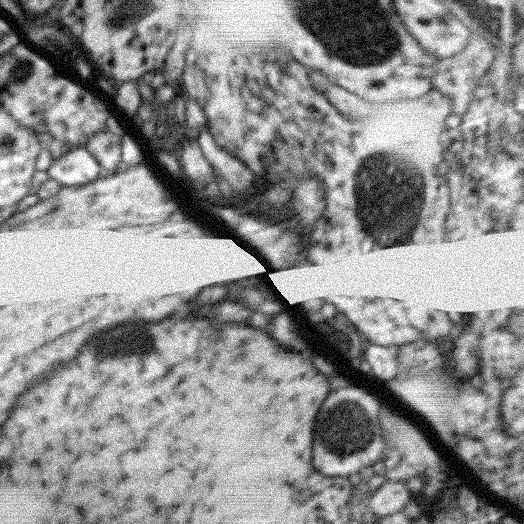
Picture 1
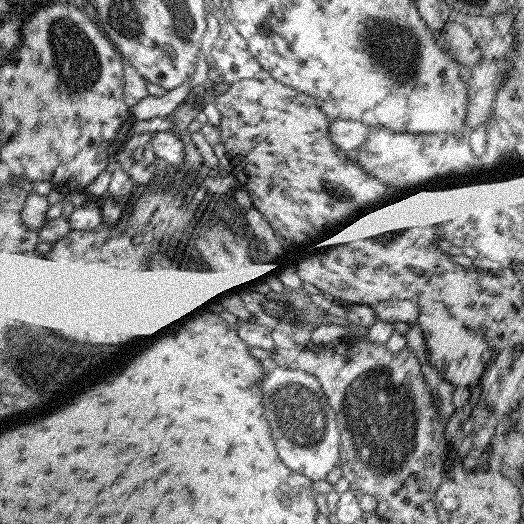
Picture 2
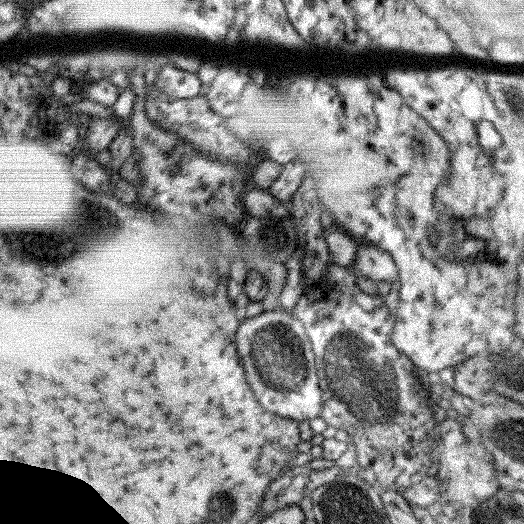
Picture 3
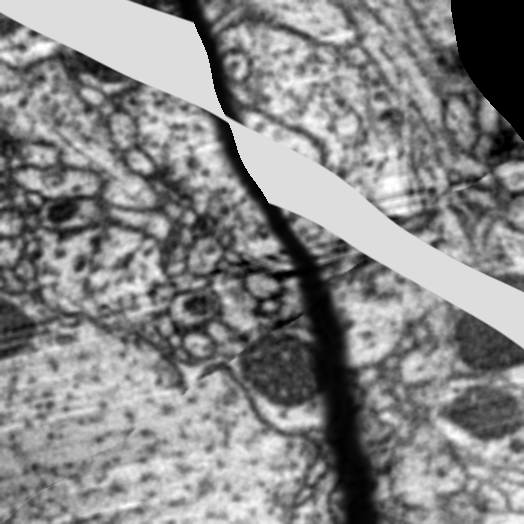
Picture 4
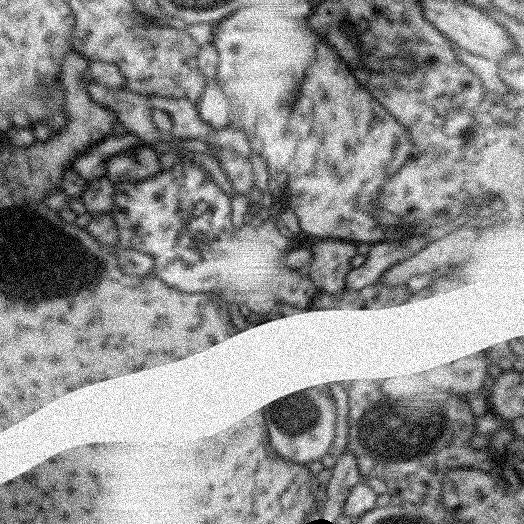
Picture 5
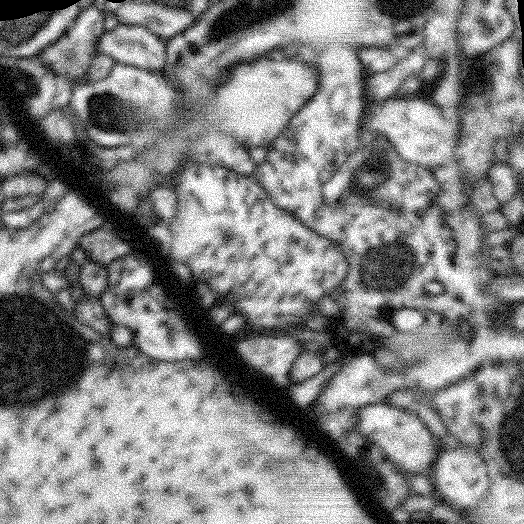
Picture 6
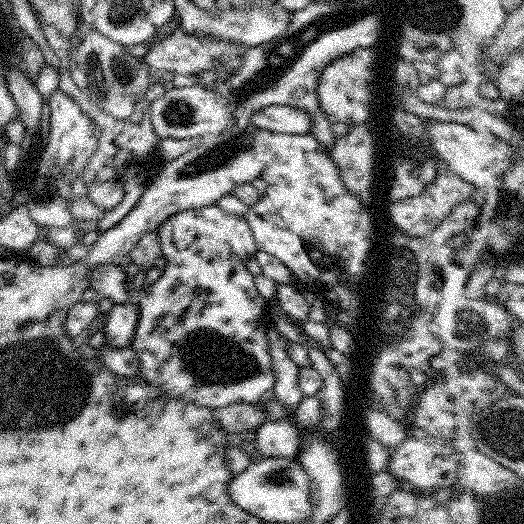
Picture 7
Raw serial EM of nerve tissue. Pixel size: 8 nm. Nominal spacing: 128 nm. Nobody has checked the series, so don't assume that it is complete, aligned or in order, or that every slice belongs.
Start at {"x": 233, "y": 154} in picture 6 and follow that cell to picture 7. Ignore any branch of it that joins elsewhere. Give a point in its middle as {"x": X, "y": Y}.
{"x": 285, "y": 120}

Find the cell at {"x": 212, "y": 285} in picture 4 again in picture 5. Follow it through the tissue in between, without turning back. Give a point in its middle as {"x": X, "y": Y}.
{"x": 288, "y": 286}

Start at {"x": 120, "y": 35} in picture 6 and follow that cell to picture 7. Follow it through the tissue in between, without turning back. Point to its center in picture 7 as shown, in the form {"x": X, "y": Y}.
{"x": 181, "y": 55}

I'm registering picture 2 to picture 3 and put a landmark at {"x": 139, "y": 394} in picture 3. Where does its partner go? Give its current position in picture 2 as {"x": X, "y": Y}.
{"x": 139, "y": 446}

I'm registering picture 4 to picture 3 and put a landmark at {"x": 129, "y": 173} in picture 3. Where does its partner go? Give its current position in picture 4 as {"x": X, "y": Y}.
{"x": 41, "y": 276}

